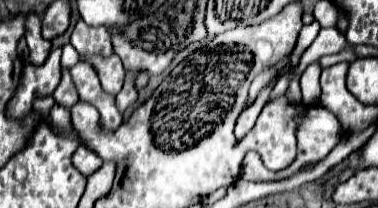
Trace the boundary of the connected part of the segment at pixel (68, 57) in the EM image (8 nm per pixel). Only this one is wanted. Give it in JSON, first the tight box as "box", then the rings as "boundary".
{"box":[61,45,79,69],"boundary":[[[65,45],[63,47],[63,57],[61,57],[61,65],[63,69],[71,69],[73,65],[79,63],[79,53],[75,51],[73,45]]]}

